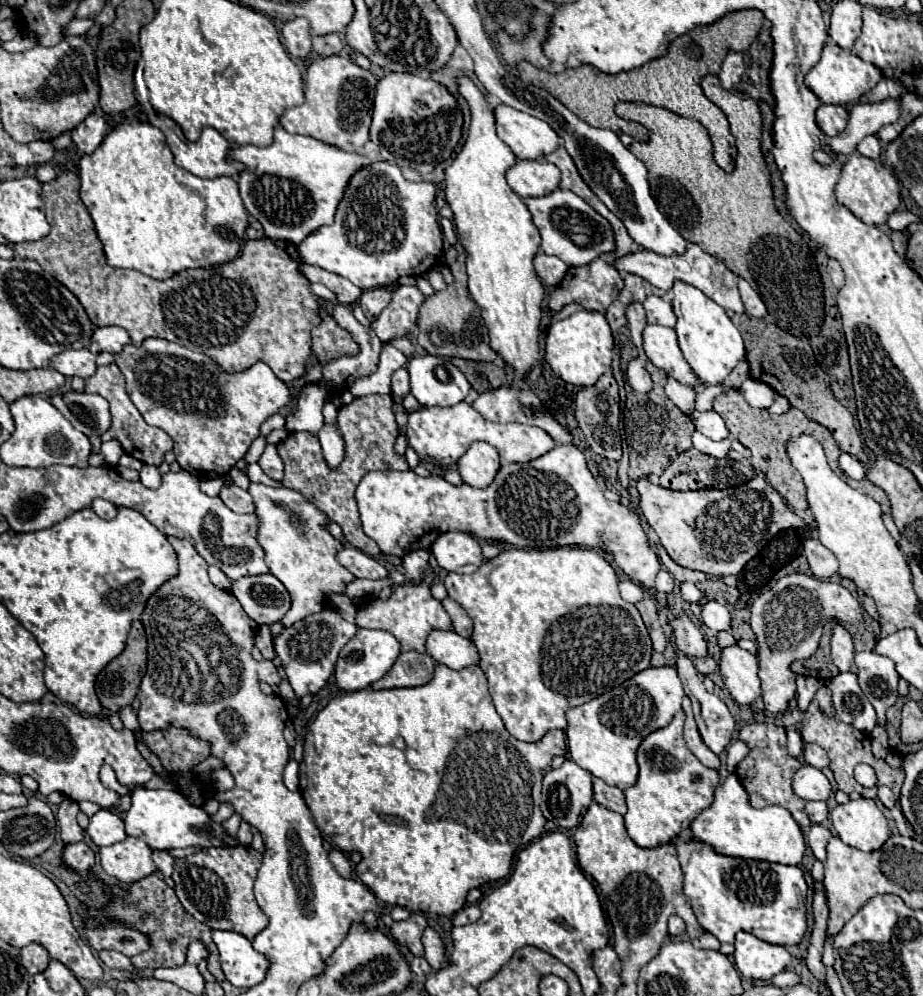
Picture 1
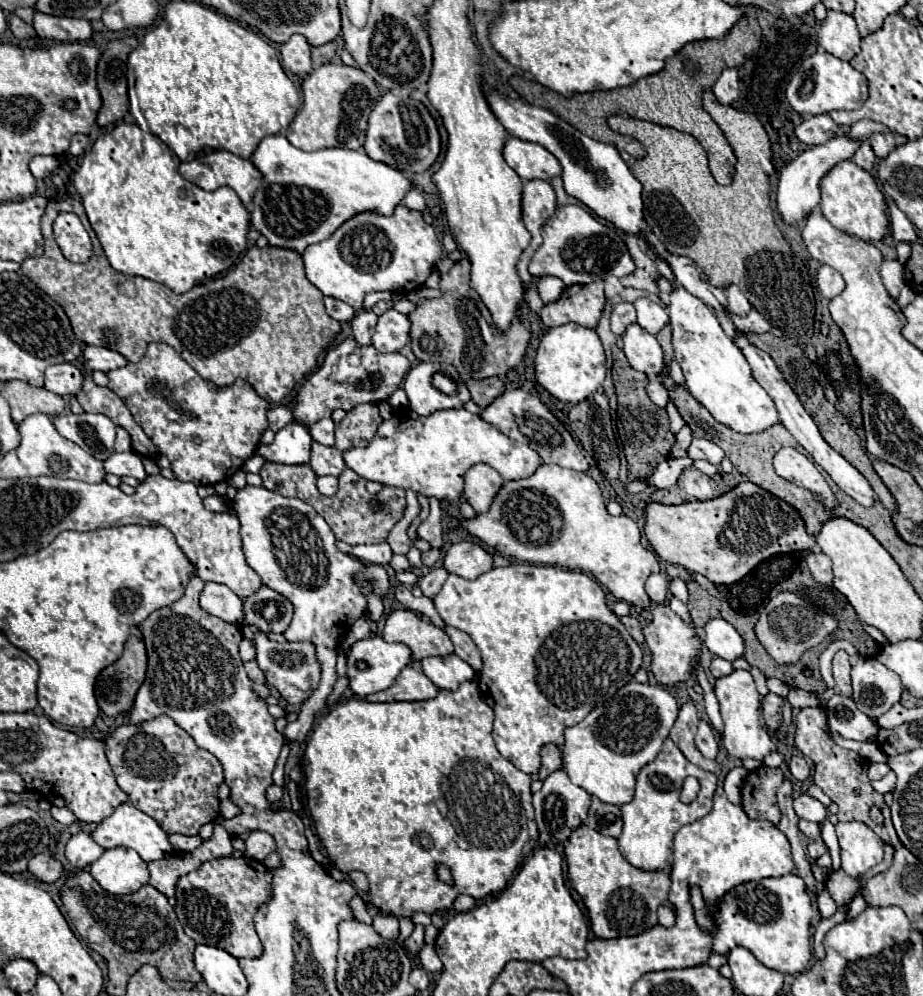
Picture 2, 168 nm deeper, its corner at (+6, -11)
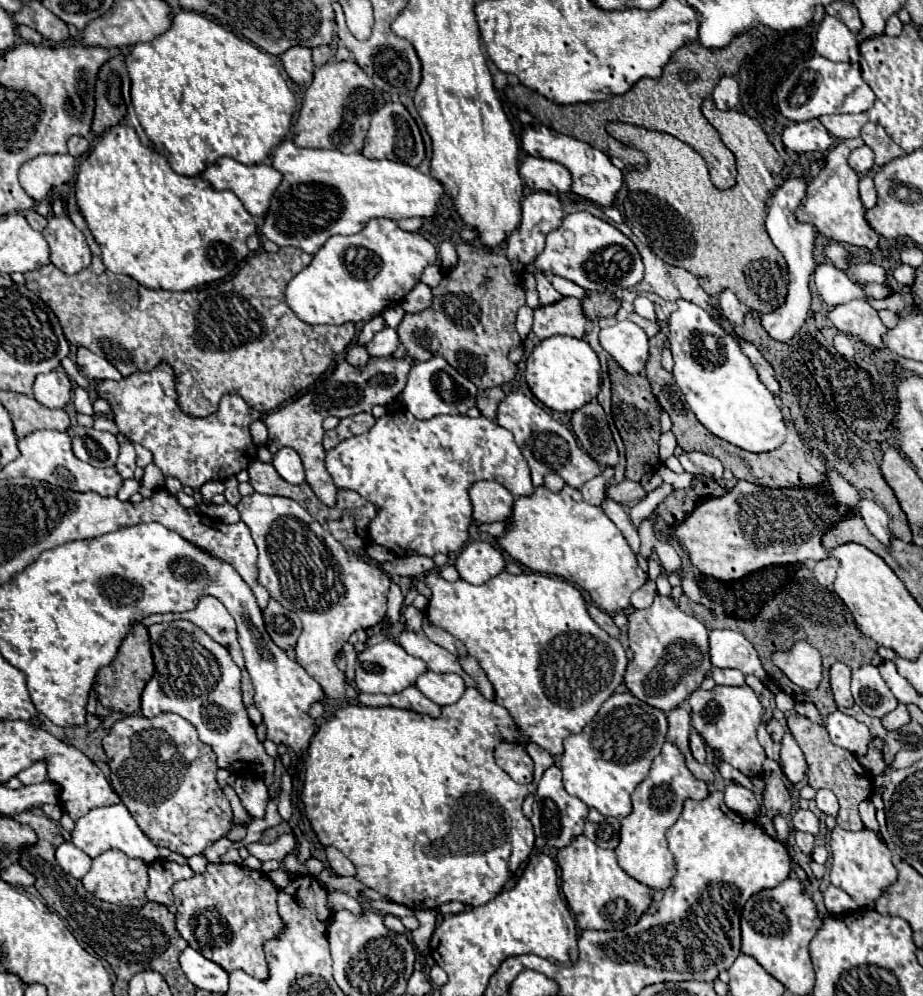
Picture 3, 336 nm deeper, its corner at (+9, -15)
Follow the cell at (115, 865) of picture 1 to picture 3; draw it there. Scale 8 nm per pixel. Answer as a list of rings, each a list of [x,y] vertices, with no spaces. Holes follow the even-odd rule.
[[[106,850],[104,854],[96,856],[92,868],[82,878],[84,888],[94,894],[96,898],[118,904],[118,906],[144,906],[146,904],[146,888],[148,888],[148,866],[142,860],[134,860],[124,856],[120,850]]]

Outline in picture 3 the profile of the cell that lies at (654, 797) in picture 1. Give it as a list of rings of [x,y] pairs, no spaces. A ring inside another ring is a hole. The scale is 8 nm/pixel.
[[[664,742],[662,752],[652,762],[650,774],[632,794],[632,812],[622,818],[620,844],[616,848],[620,868],[638,882],[654,890],[666,890],[672,882],[676,868],[674,868],[674,856],[668,850],[664,834],[682,814],[686,798],[704,800],[706,796],[708,796],[708,784],[696,780],[692,772],[688,772],[684,756],[674,744]]]

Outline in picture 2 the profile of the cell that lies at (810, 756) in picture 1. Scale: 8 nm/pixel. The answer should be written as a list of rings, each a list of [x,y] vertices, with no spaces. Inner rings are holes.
[[[793,756],[793,758],[789,760],[789,770],[791,770],[793,778],[797,778],[799,782],[805,782],[805,780],[809,778],[809,774],[811,774],[809,764],[805,762],[803,756]]]

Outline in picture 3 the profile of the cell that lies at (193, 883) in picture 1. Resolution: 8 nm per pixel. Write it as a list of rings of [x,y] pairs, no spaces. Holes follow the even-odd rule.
[[[208,864],[202,874],[176,882],[172,894],[178,908],[176,928],[188,946],[220,964],[226,972],[240,968],[260,980],[268,976],[262,944],[280,934],[284,924],[276,910],[278,888],[264,872],[238,864]]]

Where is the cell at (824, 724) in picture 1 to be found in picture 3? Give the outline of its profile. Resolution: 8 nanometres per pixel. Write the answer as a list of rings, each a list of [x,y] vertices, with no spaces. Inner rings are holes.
[[[792,714],[788,716],[788,728],[794,734],[800,750],[806,756],[808,762],[808,784],[818,790],[818,788],[828,788],[838,796],[840,802],[840,812],[838,812],[838,826],[844,830],[864,830],[864,824],[858,816],[858,804],[862,800],[868,800],[872,796],[872,776],[870,772],[866,772],[860,762],[856,760],[856,756],[852,756],[852,752],[832,744],[832,740],[828,738],[826,728],[812,724],[806,716],[800,714]]]

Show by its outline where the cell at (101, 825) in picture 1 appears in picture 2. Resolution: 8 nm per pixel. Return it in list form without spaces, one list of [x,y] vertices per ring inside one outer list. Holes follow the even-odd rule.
[[[79,832],[79,834],[71,836],[71,840],[65,846],[65,856],[67,856],[69,864],[75,868],[87,868],[103,852],[105,852],[105,848],[99,848],[99,844],[95,844],[95,840],[91,840],[91,836],[87,832]]]

